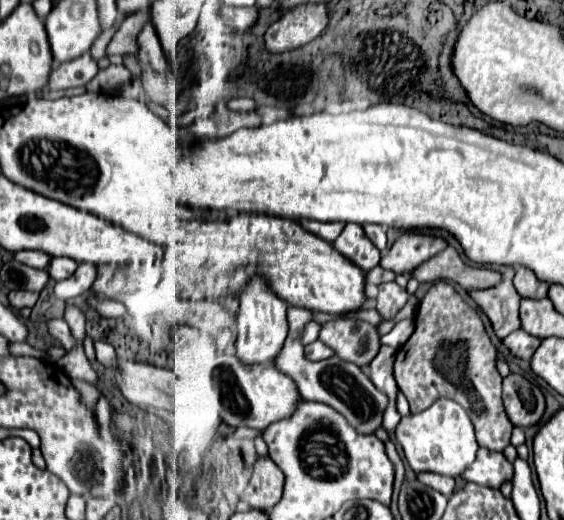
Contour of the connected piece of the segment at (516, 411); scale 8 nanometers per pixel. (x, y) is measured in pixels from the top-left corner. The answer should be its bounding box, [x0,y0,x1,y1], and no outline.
[503,374,545,426]

